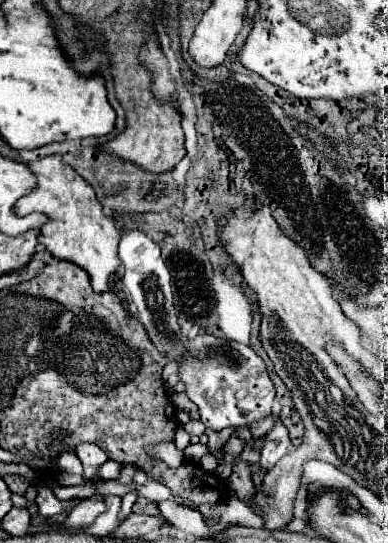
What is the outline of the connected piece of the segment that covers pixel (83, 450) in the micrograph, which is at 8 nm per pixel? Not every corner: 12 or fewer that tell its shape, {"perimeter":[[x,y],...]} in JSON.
{"perimeter":[[81,443],[75,453],[83,477],[100,479],[97,469],[108,459],[96,444]]}

